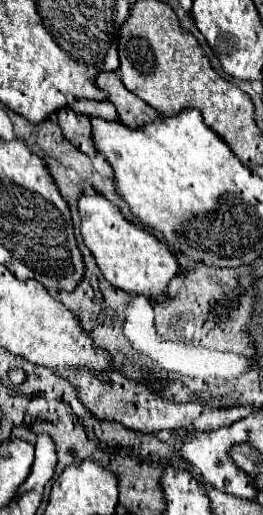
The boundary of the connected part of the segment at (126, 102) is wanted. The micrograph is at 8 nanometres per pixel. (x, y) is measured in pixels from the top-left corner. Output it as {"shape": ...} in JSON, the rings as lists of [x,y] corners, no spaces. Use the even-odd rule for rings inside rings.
{"shape":[[[101,72],[95,80],[95,84],[107,92],[107,100],[111,104],[115,104],[119,120],[131,128],[139,128],[151,120],[155,120],[159,114],[155,112],[155,108],[151,108],[149,104],[145,104],[141,98],[137,98],[135,94],[131,94],[121,78],[117,76],[117,72]]]}

